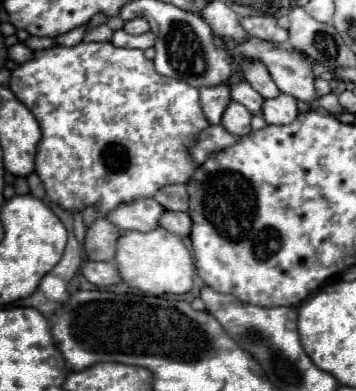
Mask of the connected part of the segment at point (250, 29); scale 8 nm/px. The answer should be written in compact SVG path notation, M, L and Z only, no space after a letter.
M241 17L239 25L247 31L249 37L273 41L279 45L287 43L287 31L279 27L273 17Z

